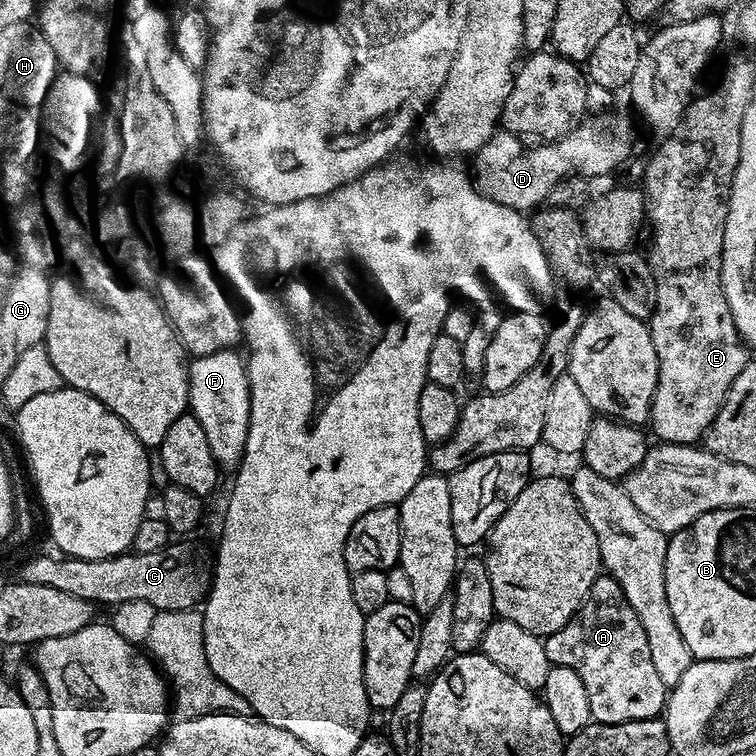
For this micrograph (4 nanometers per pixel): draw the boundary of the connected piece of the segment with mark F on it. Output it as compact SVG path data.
M229 350L218 354L195 357L188 366L188 407L190 415L202 422L210 454L214 454L216 467L225 473L235 473L244 460L244 447L250 422L250 390L248 369L243 355Z

